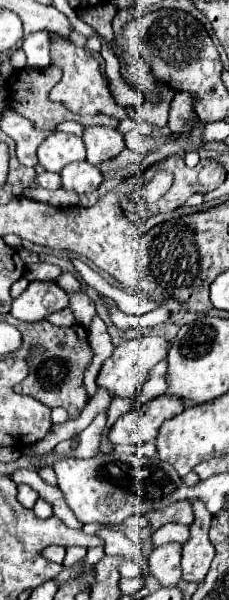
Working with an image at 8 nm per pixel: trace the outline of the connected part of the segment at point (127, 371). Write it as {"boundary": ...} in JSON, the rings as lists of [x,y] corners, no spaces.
{"boundary":[[[148,335],[148,337],[138,337],[138,339],[128,339],[122,341],[114,353],[104,361],[96,383],[102,385],[104,389],[108,389],[112,395],[120,395],[120,397],[134,397],[134,393],[140,389],[140,383],[144,383],[144,379],[148,379],[148,371],[162,359],[166,359],[168,355],[168,347],[170,343],[164,337],[158,335]]]}

